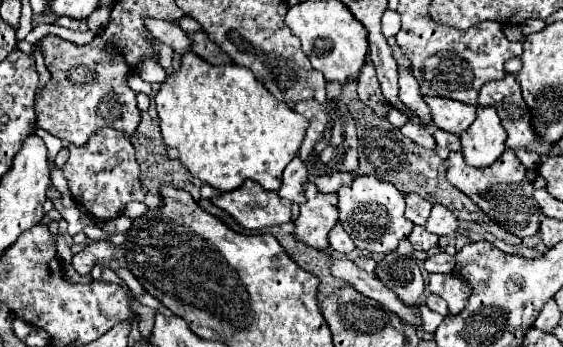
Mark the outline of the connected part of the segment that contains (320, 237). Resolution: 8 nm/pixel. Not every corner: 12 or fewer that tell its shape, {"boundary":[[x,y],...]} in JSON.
{"boundary":[[303,183],[307,203],[295,221],[295,237],[327,249],[337,223],[337,195]]}

